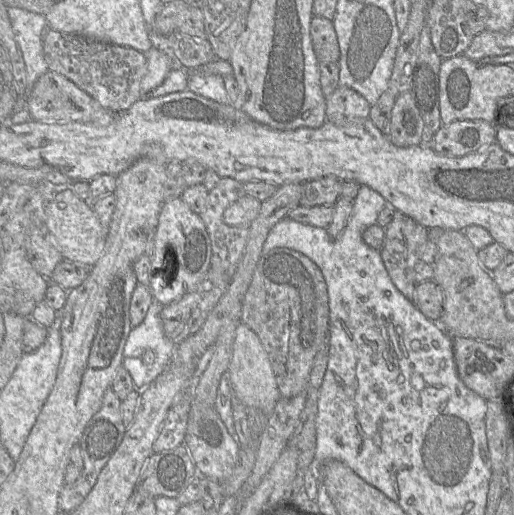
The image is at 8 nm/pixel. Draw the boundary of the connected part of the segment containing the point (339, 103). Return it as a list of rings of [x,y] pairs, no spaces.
[[[339,85],[326,100],[326,121],[352,122],[369,117],[371,105],[357,91]]]

